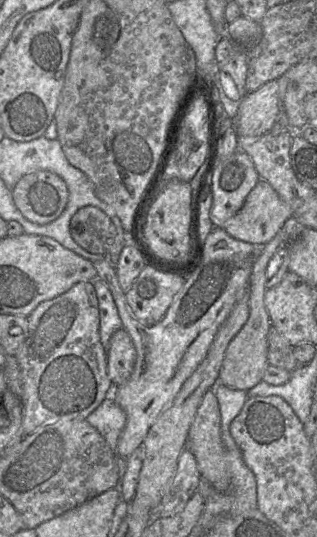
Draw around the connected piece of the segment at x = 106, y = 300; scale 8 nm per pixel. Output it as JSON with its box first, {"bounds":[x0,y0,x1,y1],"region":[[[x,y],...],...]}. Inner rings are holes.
{"bounds":[88,277,123,350],"region":[[[98,277],[93,281],[88,282],[93,283],[97,294],[100,317],[100,341],[103,347],[108,350],[109,341],[113,333],[123,328],[122,322],[113,296],[106,284]]]}

